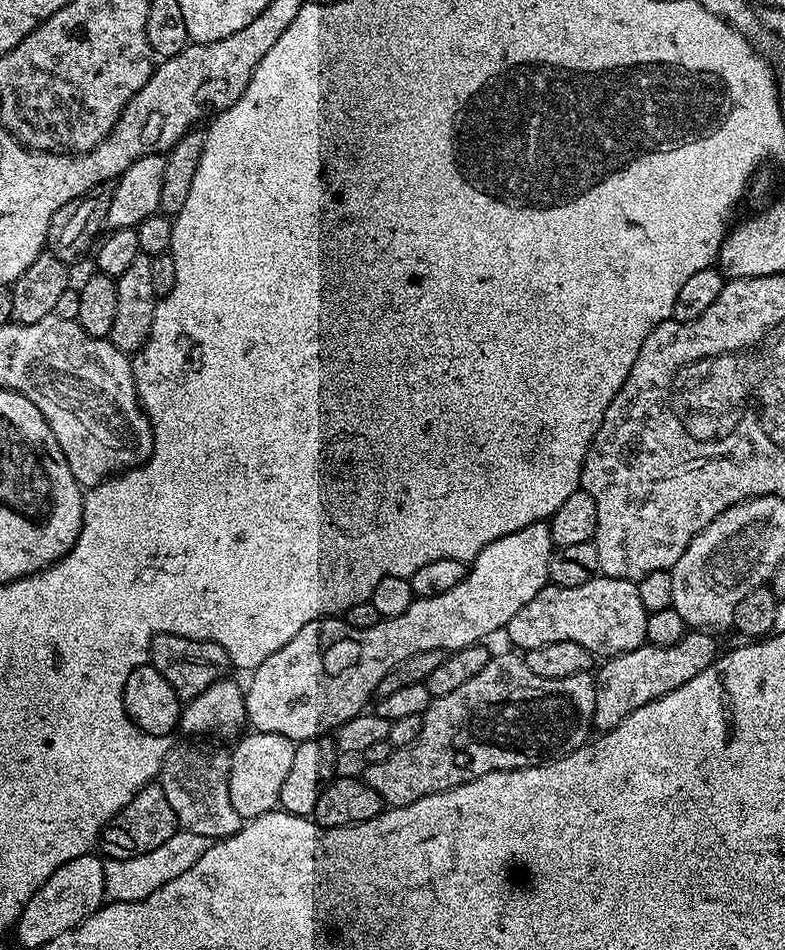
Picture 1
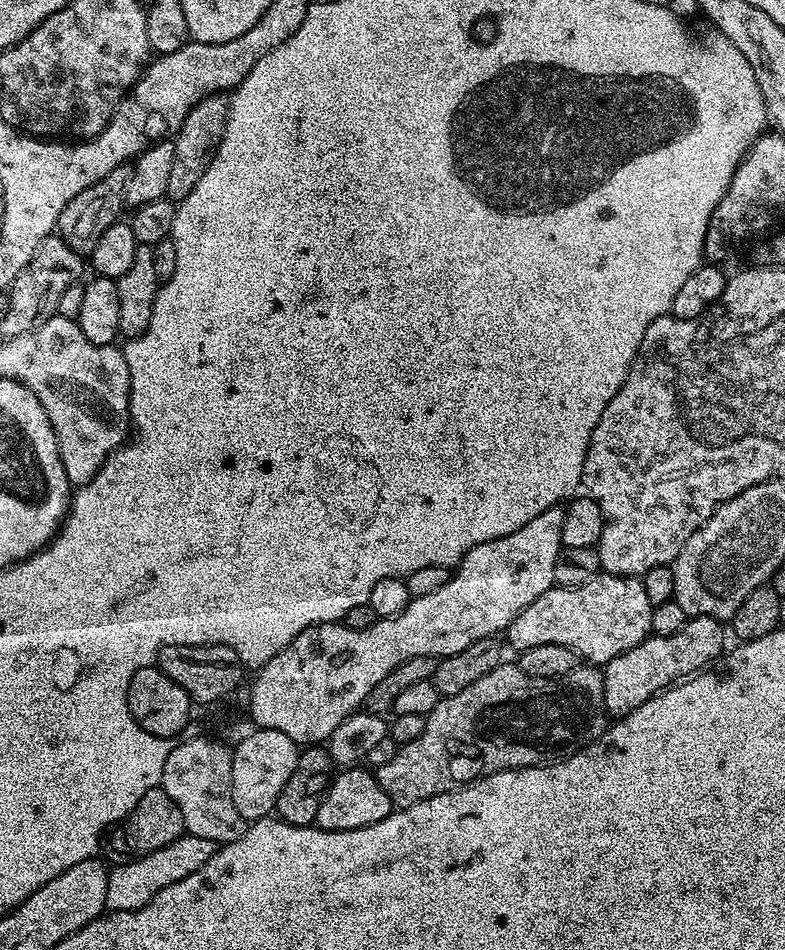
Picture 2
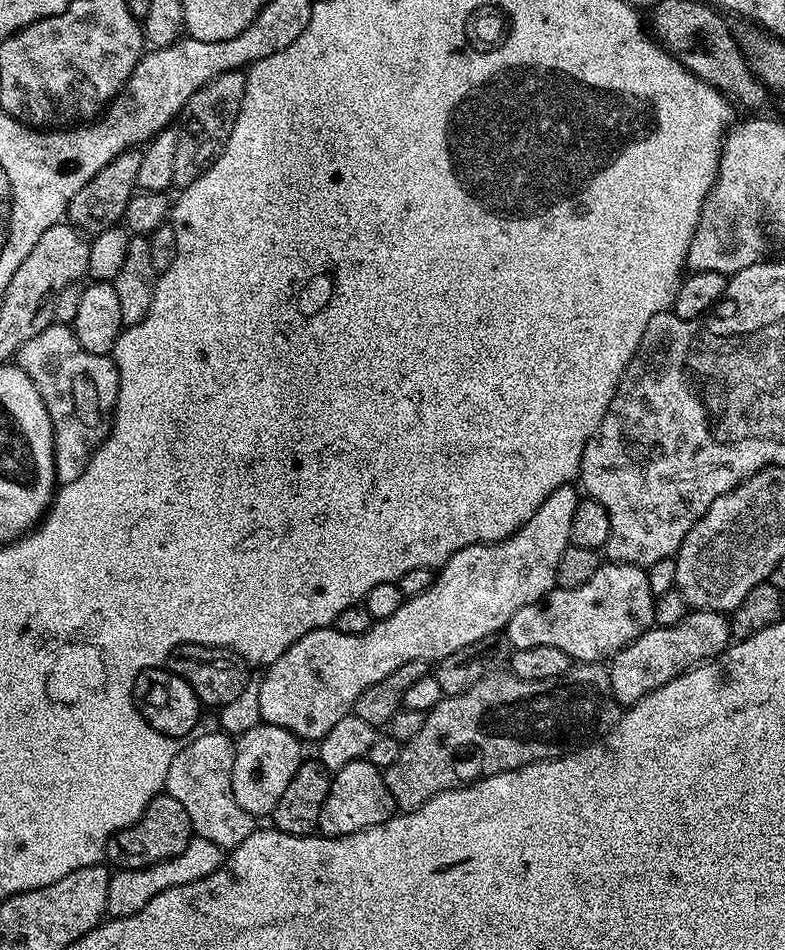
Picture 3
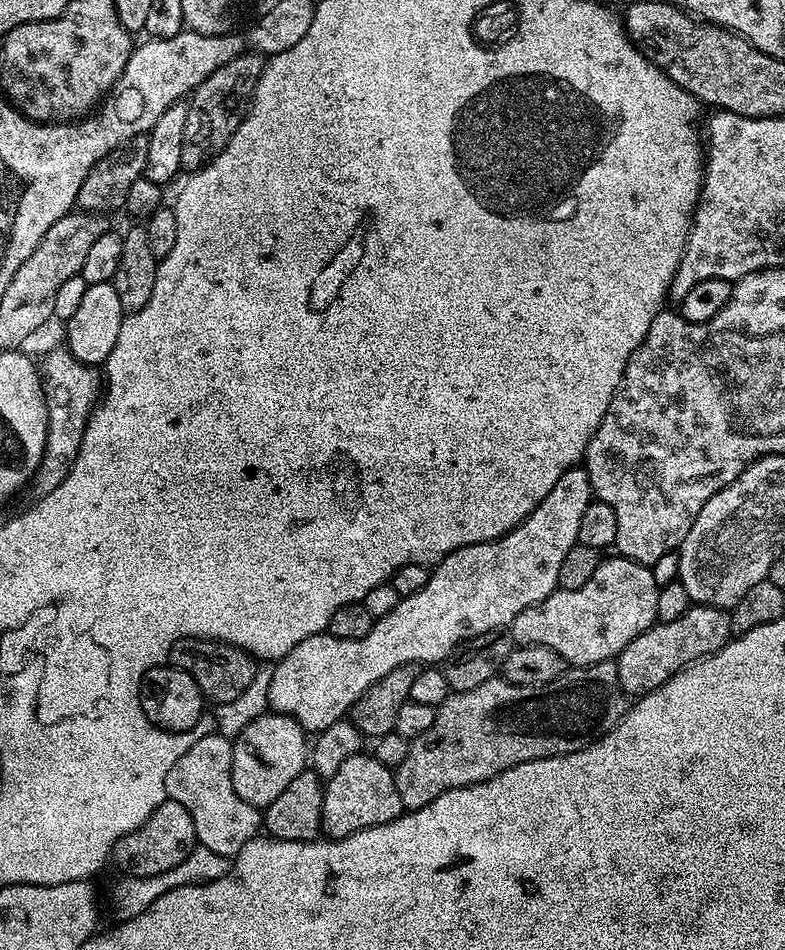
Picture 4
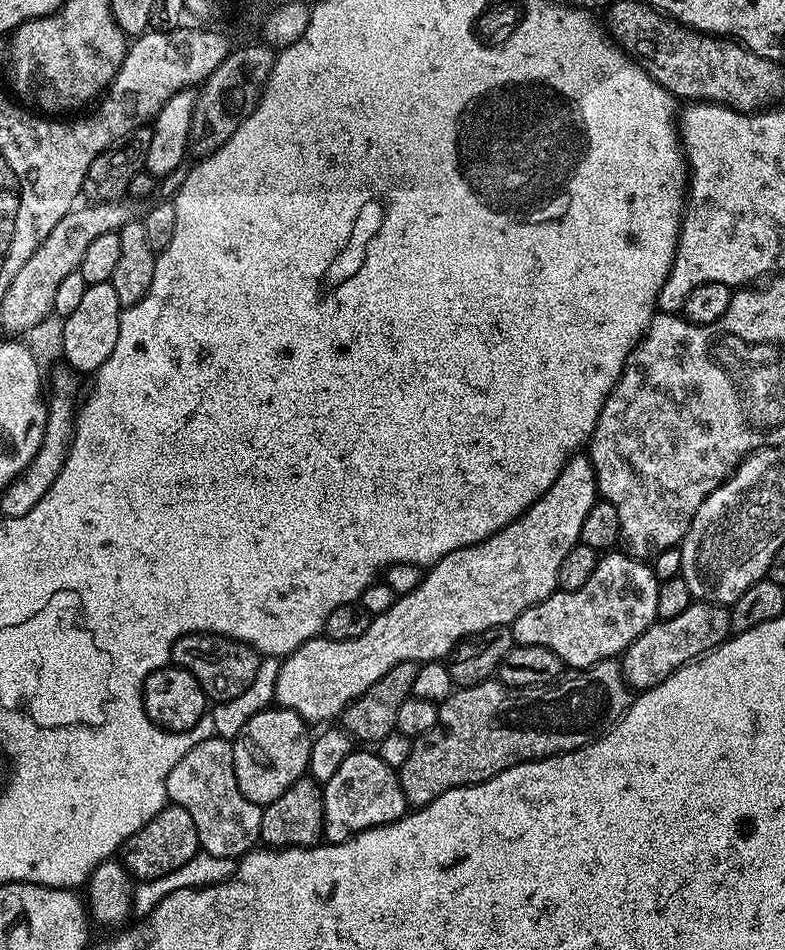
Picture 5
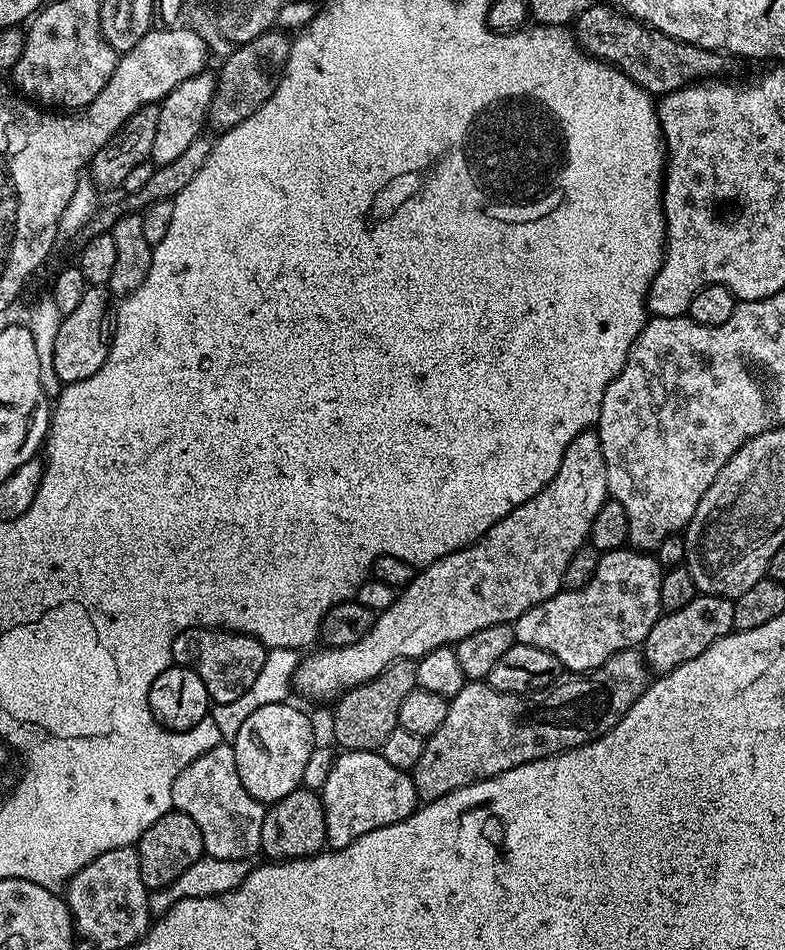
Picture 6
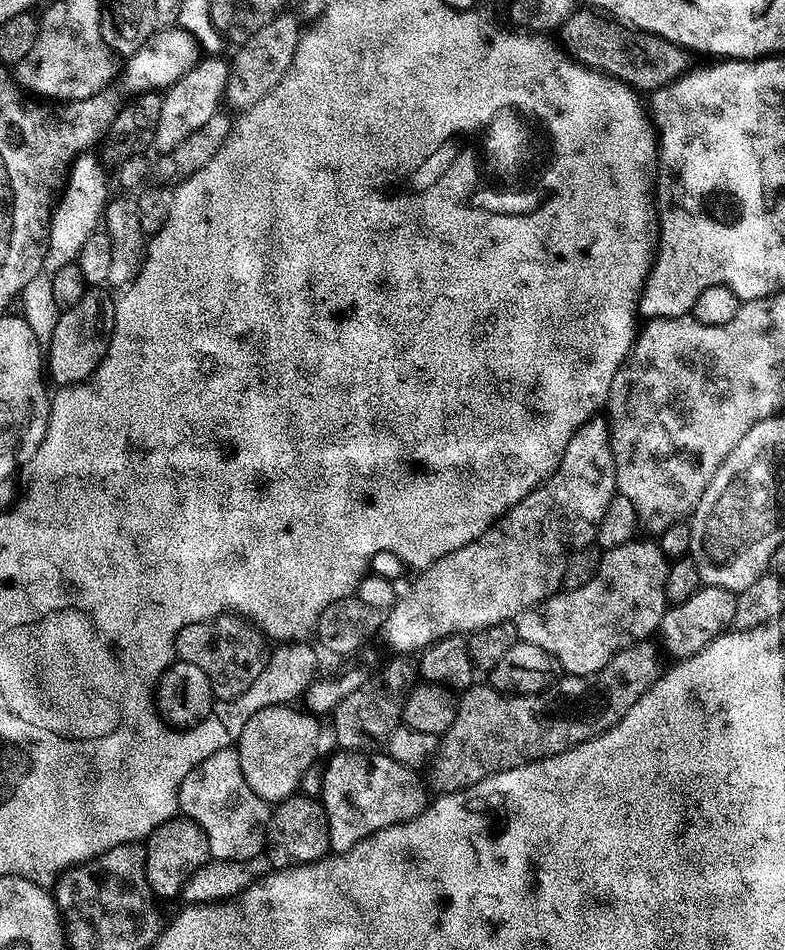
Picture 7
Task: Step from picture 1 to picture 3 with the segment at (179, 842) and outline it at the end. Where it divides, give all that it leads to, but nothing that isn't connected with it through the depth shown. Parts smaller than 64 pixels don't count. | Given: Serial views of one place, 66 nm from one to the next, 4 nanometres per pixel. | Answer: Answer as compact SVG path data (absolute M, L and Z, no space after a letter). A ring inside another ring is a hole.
M193 835L186 850L182 850L174 858L151 864L145 868L121 867L121 872L113 871L110 875L110 891L106 894L107 915L115 918L138 914L138 910L142 910L142 906L146 906L146 902L150 902L150 898L162 894L162 890L198 882L198 878L206 878L210 874L214 874L214 870L221 868L225 859L225 849L219 848L217 844L206 838Z

